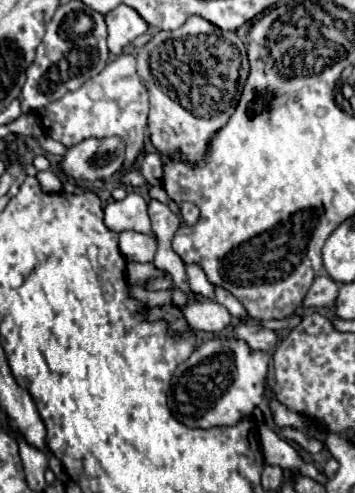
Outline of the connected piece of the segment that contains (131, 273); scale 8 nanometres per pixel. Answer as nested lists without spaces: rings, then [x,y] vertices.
[[[128,263],[126,265],[126,279],[128,283],[134,283],[134,285],[142,285],[146,279],[150,277],[160,277],[164,275],[164,271],[156,269],[152,263]]]

